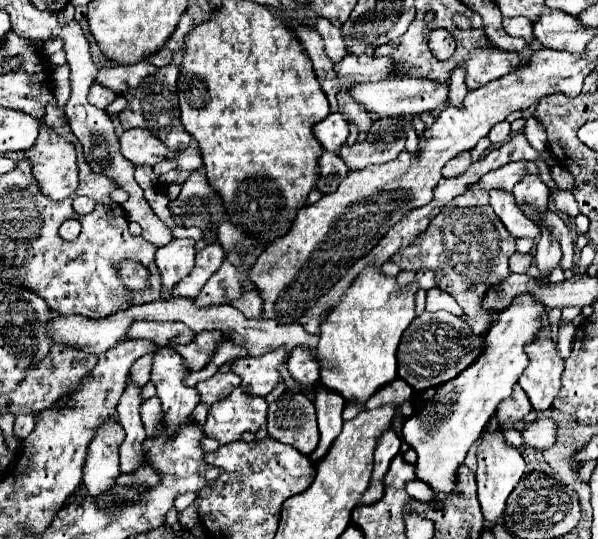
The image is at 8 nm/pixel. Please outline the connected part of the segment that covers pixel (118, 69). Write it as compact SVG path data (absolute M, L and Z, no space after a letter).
M142 60L134 66L112 66L102 68L96 76L96 82L114 90L116 94L122 94L128 88L136 88L148 74L154 74L156 66L148 60Z

